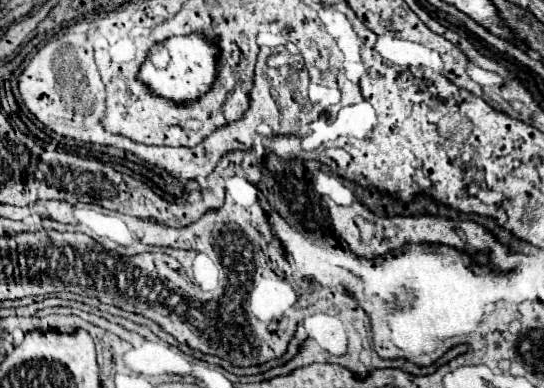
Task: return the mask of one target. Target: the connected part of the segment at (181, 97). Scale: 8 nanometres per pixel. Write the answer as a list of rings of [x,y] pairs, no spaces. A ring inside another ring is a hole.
[[[195,32],[186,36],[175,36],[171,40],[151,48],[145,64],[139,70],[139,80],[147,84],[155,94],[175,102],[187,102],[207,92],[216,76],[217,48],[203,33]]]

